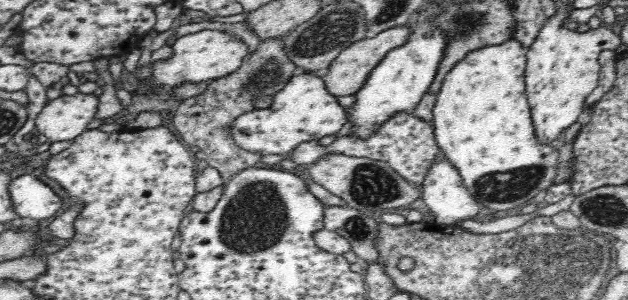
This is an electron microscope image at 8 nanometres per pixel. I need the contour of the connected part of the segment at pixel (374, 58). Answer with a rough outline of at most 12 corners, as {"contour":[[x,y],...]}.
{"contour":[[404,25],[366,37],[321,73],[336,98],[354,96],[390,50],[403,46]]}

